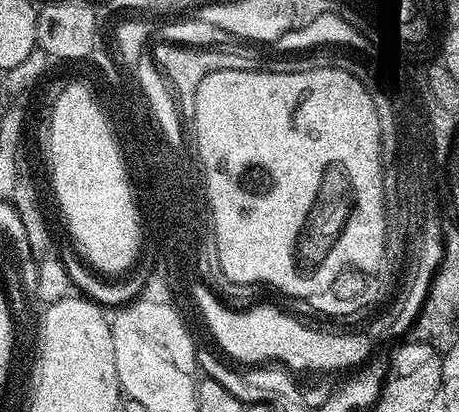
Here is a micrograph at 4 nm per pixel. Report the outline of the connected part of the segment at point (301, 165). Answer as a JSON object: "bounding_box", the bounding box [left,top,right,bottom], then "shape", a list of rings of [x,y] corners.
{"bounding_box":[192,64,385,300],"shape":[[[323,64],[315,71],[287,74],[274,74],[268,70],[214,71],[204,76],[195,89],[192,125],[198,133],[196,146],[200,150],[200,156],[206,158],[208,188],[210,194],[214,194],[216,248],[220,268],[224,268],[224,276],[228,280],[257,284],[263,288],[271,286],[282,294],[310,300],[329,288],[336,276],[340,276],[342,266],[346,266],[346,262],[354,262],[354,266],[374,266],[374,262],[378,262],[378,254],[382,253],[382,197],[385,195],[382,189],[381,144],[378,140],[377,125],[373,123],[373,115],[369,111],[365,86],[352,73],[339,69],[334,64]]]}

